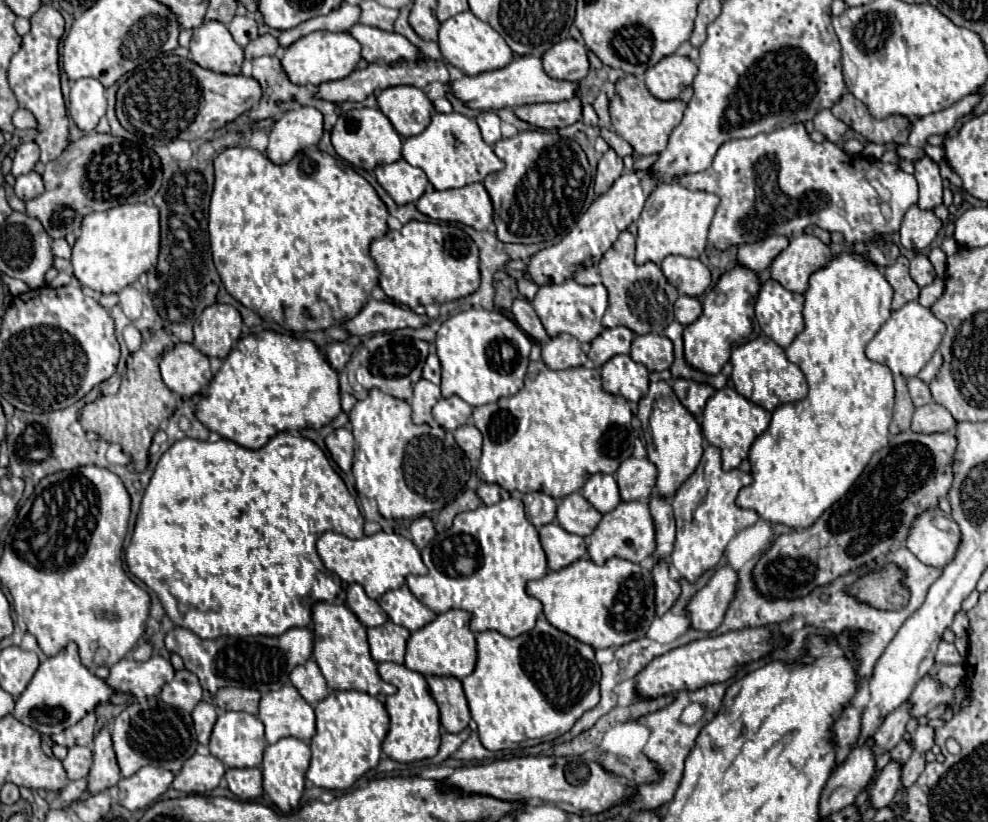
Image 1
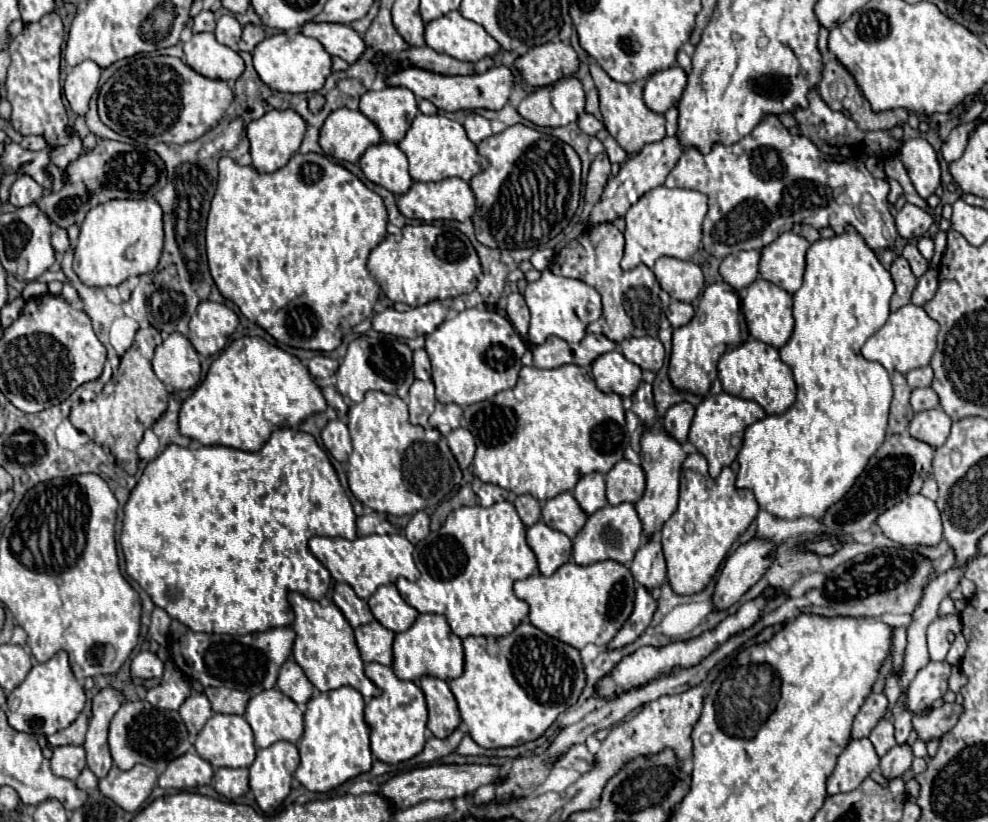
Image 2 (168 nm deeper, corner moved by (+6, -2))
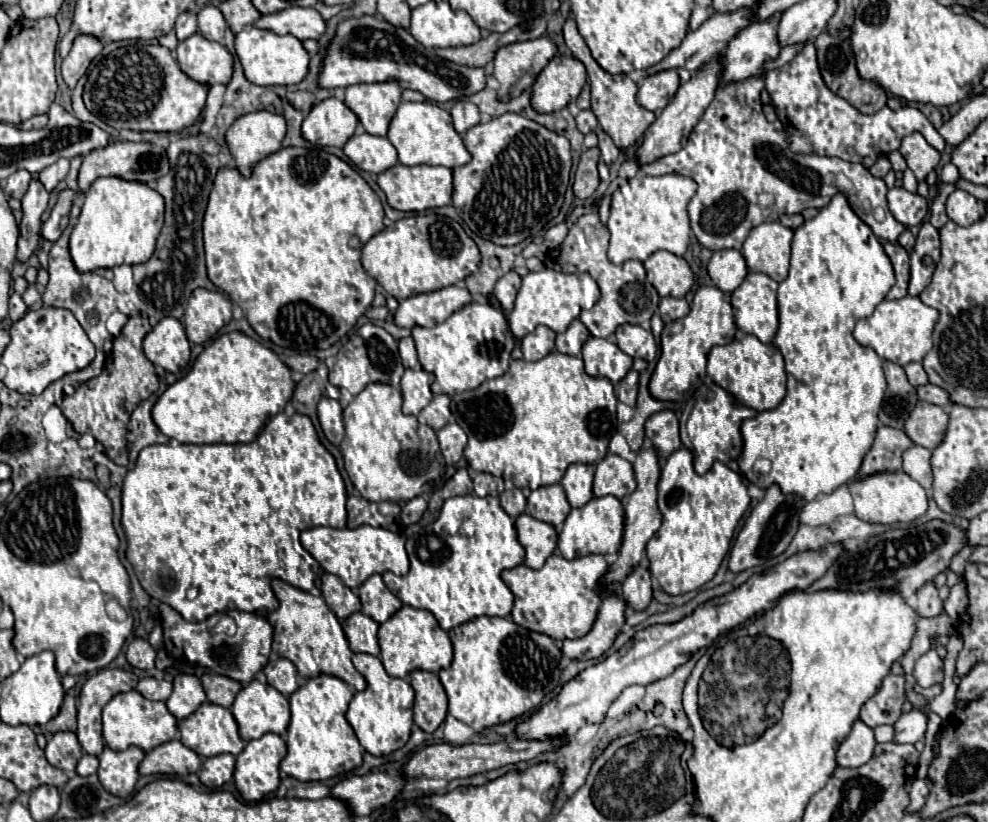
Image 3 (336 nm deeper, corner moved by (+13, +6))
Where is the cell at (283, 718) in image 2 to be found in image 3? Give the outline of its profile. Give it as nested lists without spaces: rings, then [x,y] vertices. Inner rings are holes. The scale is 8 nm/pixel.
[[[250,682],[242,688],[232,704],[242,740],[254,740],[274,732],[286,736],[290,724],[290,704],[284,694],[264,682]]]

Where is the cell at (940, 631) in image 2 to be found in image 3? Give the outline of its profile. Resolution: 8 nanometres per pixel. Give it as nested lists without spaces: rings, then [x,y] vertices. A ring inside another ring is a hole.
[[[924,584],[918,594],[916,594],[916,612],[922,618],[936,618],[944,612],[942,600],[938,598],[938,590],[934,588],[934,584]]]

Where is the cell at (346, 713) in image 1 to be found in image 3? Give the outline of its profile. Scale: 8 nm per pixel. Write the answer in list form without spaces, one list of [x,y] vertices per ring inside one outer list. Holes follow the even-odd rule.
[[[336,676],[310,678],[290,696],[292,720],[288,726],[288,754],[280,762],[280,770],[300,782],[328,780],[346,774],[362,764],[362,746],[346,720],[346,710],[354,692]]]

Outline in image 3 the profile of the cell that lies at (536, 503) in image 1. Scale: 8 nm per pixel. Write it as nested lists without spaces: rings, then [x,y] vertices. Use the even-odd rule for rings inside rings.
[[[518,488],[506,490],[500,494],[500,504],[510,518],[518,518],[526,510],[526,496]]]

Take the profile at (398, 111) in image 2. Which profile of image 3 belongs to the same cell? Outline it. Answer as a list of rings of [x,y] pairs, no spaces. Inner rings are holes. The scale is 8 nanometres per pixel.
[[[394,80],[380,84],[354,84],[346,88],[344,102],[358,116],[368,134],[386,136],[390,120],[402,102],[402,88]]]

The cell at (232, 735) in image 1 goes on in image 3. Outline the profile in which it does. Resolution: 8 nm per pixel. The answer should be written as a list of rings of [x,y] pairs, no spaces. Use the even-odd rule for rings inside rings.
[[[204,702],[192,716],[182,720],[178,728],[182,744],[204,758],[218,754],[238,756],[246,746],[232,712],[218,704]]]

